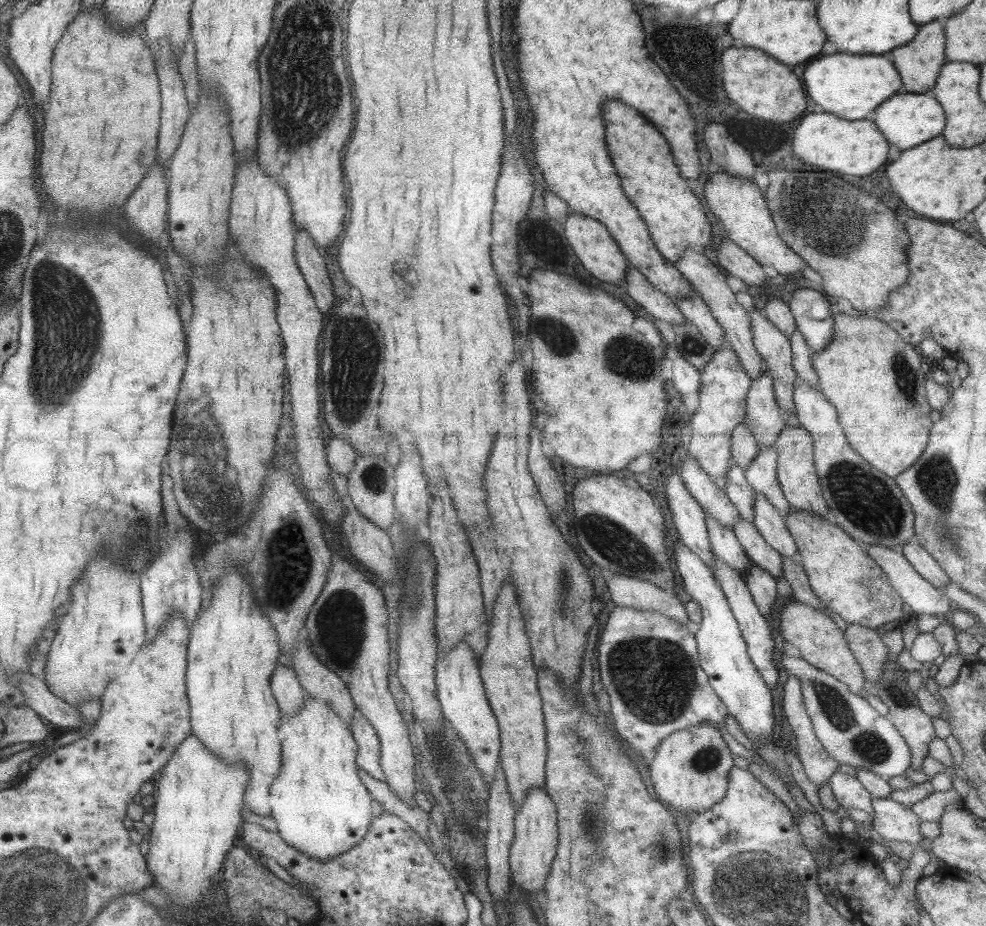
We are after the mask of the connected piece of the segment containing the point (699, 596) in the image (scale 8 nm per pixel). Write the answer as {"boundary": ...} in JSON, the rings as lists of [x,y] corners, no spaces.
{"boundary":[[[679,538],[675,540],[675,545],[673,545],[673,558],[671,560],[675,562],[675,570],[681,578],[685,593],[691,597],[691,600],[697,602],[701,611],[701,622],[697,624],[694,639],[696,640],[700,668],[705,672],[709,684],[726,706],[726,711],[748,734],[747,738],[752,741],[755,752],[757,740],[767,739],[770,743],[775,743],[770,735],[773,728],[771,692],[749,660],[746,644],[737,621],[729,609],[713,573],[705,568],[705,564]]]}

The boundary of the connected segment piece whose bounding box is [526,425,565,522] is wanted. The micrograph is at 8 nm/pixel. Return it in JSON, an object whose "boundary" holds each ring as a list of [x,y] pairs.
{"boundary":[[[534,425],[530,428],[526,465],[552,521],[555,522],[556,516],[565,512],[565,491],[553,470],[553,458],[541,453],[539,430],[541,429]]]}

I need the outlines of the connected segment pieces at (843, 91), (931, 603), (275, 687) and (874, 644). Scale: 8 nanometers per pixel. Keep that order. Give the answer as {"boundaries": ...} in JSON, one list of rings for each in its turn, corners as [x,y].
{"boundaries":[[[[831,54],[813,60],[803,70],[803,84],[807,96],[819,104],[825,112],[837,114],[845,120],[861,120],[873,112],[883,100],[901,92],[903,88],[893,64],[883,56],[859,56],[859,54]]],[[[883,545],[862,546],[864,552],[881,568],[881,571],[887,576],[889,585],[893,591],[903,600],[906,609],[910,609],[915,615],[928,614],[940,616],[943,619],[951,613],[953,605],[943,595],[942,590],[934,588],[930,582],[923,580],[919,574],[909,565],[909,562],[897,552],[889,550]]],[[[280,661],[270,678],[270,689],[280,714],[295,714],[304,705],[304,688],[299,684],[293,668]]],[[[846,623],[842,635],[851,654],[861,667],[861,673],[867,680],[875,682],[885,674],[887,647],[874,629]]]]}

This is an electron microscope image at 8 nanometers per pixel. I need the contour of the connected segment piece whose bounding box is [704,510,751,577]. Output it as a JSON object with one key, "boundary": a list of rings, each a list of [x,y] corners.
{"boundary":[[[704,510],[704,513],[711,553],[743,577],[749,570],[751,562],[739,545],[735,534],[729,527],[721,526],[707,511]]]}

